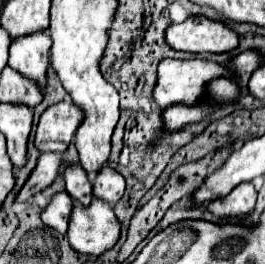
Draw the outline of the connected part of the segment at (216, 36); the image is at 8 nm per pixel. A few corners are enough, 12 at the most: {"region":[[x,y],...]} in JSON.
{"region":[[190,16],[166,30],[174,50],[230,52],[238,34],[218,20]]}

